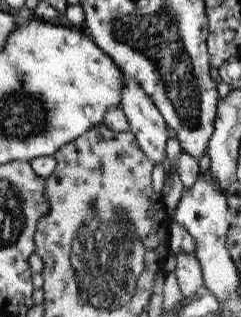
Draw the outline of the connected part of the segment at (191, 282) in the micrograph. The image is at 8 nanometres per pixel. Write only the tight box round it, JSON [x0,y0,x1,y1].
[174,253,203,299]

